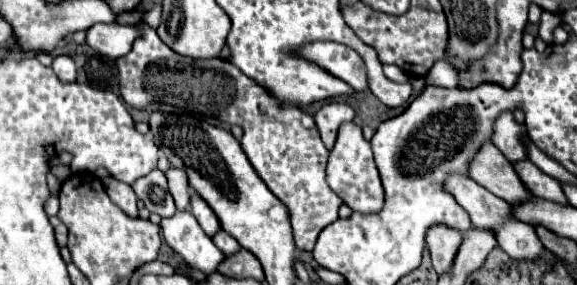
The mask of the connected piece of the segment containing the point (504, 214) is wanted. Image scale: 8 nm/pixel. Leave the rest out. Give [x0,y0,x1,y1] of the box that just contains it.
[445,175,545,261]

